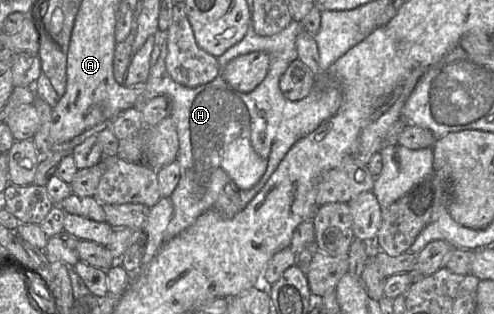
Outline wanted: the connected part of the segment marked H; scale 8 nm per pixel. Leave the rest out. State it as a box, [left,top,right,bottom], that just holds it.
[144,20,343,243]

